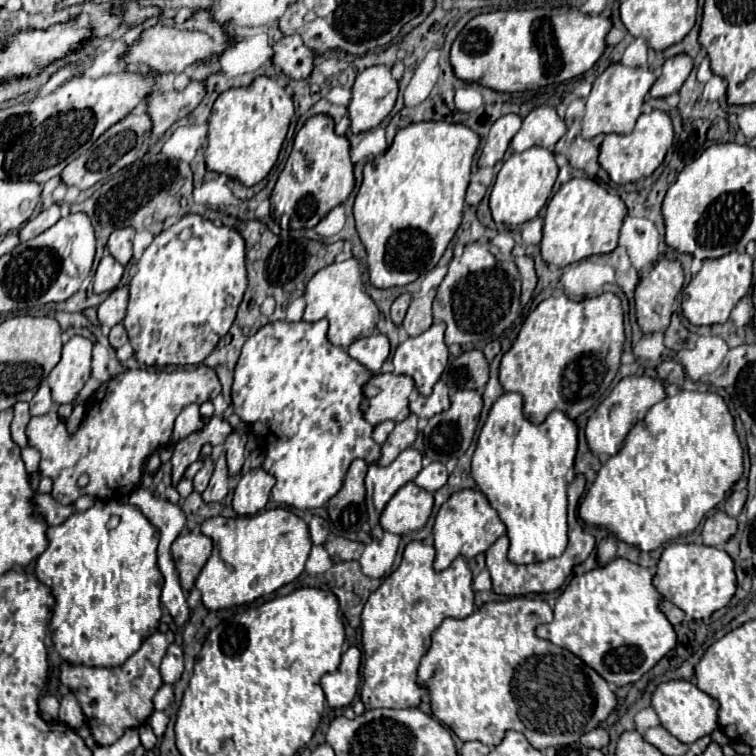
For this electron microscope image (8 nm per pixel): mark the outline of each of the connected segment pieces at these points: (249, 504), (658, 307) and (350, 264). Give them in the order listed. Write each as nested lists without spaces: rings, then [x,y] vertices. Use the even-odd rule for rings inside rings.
[[[254,468],[242,474],[232,496],[232,508],[242,516],[264,510],[270,500],[270,490],[274,488],[274,484],[276,478],[264,468]]]
[[[662,258],[652,266],[652,270],[648,270],[648,274],[640,276],[640,280],[636,284],[636,292],[634,292],[634,302],[636,302],[638,326],[644,334],[664,332],[668,328],[670,316],[672,316],[672,304],[674,304],[678,292],[682,290],[682,286],[684,286],[684,270],[678,260]]]
[[[356,258],[334,262],[322,268],[320,272],[316,272],[316,276],[312,276],[312,280],[306,284],[304,300],[306,300],[306,310],[302,319],[306,322],[316,322],[320,318],[326,318],[330,322],[328,340],[344,350],[354,340],[362,336],[370,336],[376,328],[378,308],[362,288],[362,272],[360,272],[360,262]]]

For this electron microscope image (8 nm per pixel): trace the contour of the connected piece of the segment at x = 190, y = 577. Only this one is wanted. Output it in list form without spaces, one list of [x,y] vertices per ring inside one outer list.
[[[186,532],[172,544],[172,558],[180,574],[180,584],[190,590],[212,554],[212,540],[200,532]]]

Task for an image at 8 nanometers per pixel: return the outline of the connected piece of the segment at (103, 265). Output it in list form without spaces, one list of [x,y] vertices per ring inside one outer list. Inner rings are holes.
[[[104,256],[94,274],[94,292],[100,294],[116,288],[122,278],[122,272],[124,272],[124,266],[120,262],[116,262],[112,256]]]

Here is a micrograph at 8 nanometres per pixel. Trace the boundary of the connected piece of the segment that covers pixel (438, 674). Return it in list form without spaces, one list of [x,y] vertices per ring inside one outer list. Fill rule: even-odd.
[[[526,596],[488,602],[462,620],[446,618],[432,634],[432,644],[418,668],[418,686],[428,692],[432,714],[464,742],[478,740],[486,746],[496,746],[502,742],[506,730],[516,730],[538,750],[578,742],[582,734],[600,726],[614,710],[616,696],[608,682],[578,656],[534,634],[538,624],[550,620],[550,606],[544,600]]]

